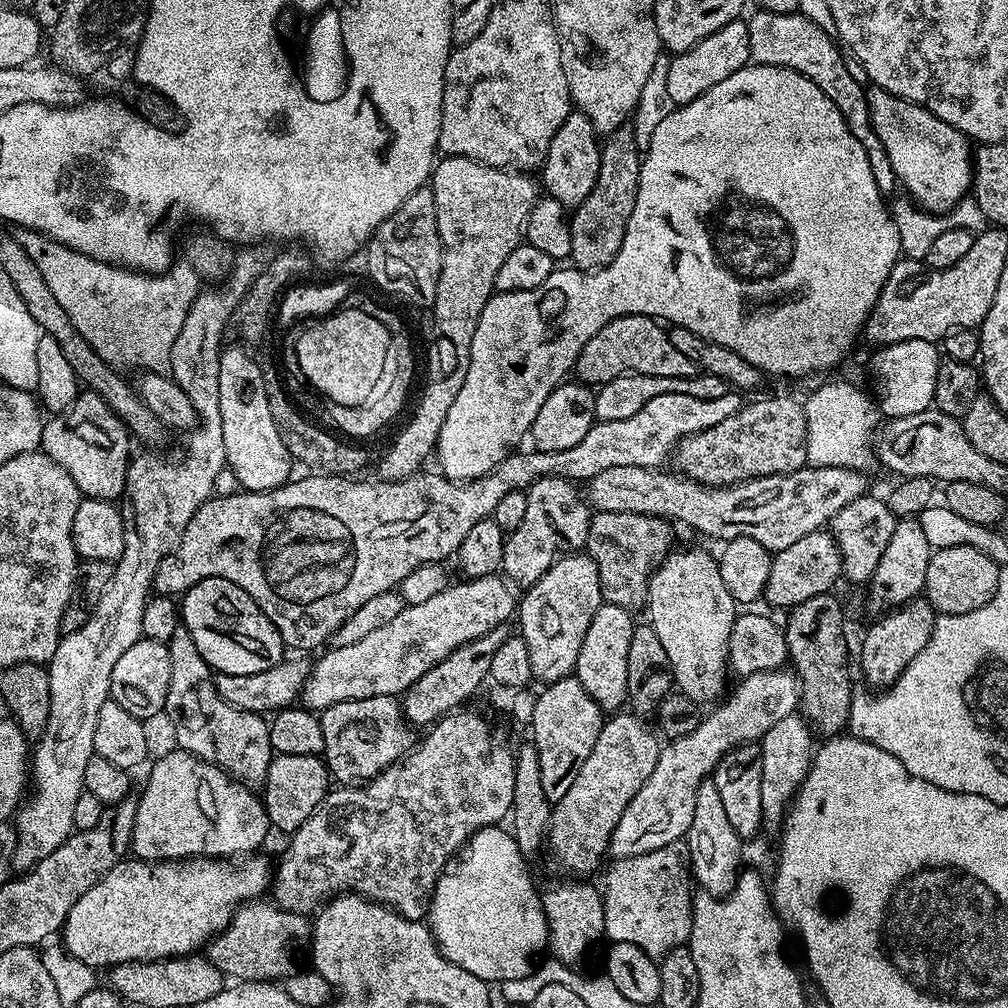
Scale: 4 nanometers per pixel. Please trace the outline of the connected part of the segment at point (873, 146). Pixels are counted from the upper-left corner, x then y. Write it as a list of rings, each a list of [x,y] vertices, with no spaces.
[[[753,11],[753,16],[747,17],[750,30],[750,54],[757,64],[769,64],[779,68],[789,68],[814,82],[834,106],[842,114],[848,132],[862,142],[862,150],[866,150],[866,158],[870,158],[870,171],[874,174],[874,182],[878,182],[878,190],[891,194],[898,188],[898,181],[894,174],[894,166],[890,166],[890,157],[886,155],[886,146],[874,134],[874,126],[868,109],[868,92],[865,85],[859,84],[846,70],[845,53],[841,45],[834,39],[833,33],[825,25],[815,24],[803,12],[765,12]]]

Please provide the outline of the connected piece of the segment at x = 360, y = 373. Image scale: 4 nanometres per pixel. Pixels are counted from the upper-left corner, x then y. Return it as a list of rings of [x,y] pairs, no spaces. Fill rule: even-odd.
[[[350,309],[334,311],[307,326],[309,328],[304,333],[296,336],[298,366],[307,383],[316,387],[325,396],[325,401],[347,408],[364,404],[366,398],[370,398],[370,390],[374,390],[374,382],[378,382],[378,374],[382,374],[382,362],[386,362],[386,350],[390,341],[386,326],[362,310]]]

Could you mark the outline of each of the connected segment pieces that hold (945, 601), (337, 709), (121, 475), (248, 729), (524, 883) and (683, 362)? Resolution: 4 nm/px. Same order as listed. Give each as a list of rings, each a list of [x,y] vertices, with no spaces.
[[[969,544],[937,548],[933,551],[926,569],[923,599],[942,616],[970,614],[970,610],[978,610],[978,606],[986,606],[986,602],[994,598],[998,590],[1000,569],[1001,565],[996,564],[994,558],[982,554],[982,550]]]
[[[379,696],[378,698],[358,698],[357,700],[343,700],[334,702],[334,706],[323,709],[319,713],[322,726],[322,742],[324,755],[322,757],[328,766],[328,775],[337,785],[355,786],[361,782],[373,780],[383,768],[398,763],[407,756],[417,743],[413,725],[404,717],[401,701],[395,696]]]
[[[81,391],[69,408],[45,419],[40,448],[74,478],[81,497],[119,501],[124,495],[130,463],[130,433],[96,392]]]
[[[181,626],[167,643],[170,650],[170,690],[166,694],[164,712],[176,731],[181,749],[211,764],[217,764],[233,780],[249,786],[263,785],[273,758],[268,720],[261,713],[247,712],[230,706],[216,692],[214,673],[198,654],[194,638]]]
[[[507,827],[483,828],[472,835],[471,840],[460,849],[458,858],[444,869],[432,892],[426,923],[432,929],[440,953],[450,962],[462,966],[462,970],[470,970],[470,974],[485,982],[526,978],[526,974],[532,972],[537,959],[535,956],[545,951],[548,942],[548,923],[544,917],[540,892],[524,860],[525,853],[521,852]]]
[[[619,316],[602,326],[602,330],[582,346],[574,372],[583,383],[599,386],[627,372],[654,374],[658,378],[686,378],[697,375],[698,366],[670,342],[667,331],[653,317]]]

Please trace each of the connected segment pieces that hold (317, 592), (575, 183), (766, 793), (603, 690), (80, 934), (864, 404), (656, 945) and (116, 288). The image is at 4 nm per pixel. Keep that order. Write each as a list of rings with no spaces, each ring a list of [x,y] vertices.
[[[736,390],[722,394],[722,398],[658,394],[658,398],[646,402],[646,406],[642,406],[638,414],[630,414],[630,418],[618,422],[601,420],[593,424],[586,438],[570,446],[570,450],[516,450],[482,478],[467,482],[449,480],[447,476],[429,470],[421,470],[404,480],[377,479],[376,484],[343,475],[304,474],[308,476],[293,479],[272,492],[244,490],[239,493],[241,496],[216,494],[198,506],[172,555],[162,558],[152,586],[155,595],[176,598],[208,576],[226,578],[226,582],[234,582],[236,588],[246,590],[262,614],[274,622],[285,649],[301,648],[304,652],[311,648],[323,649],[338,626],[342,626],[358,606],[370,602],[370,598],[378,598],[378,594],[399,589],[399,584],[423,564],[444,560],[451,552],[453,555],[466,533],[476,523],[489,519],[494,506],[498,506],[505,494],[523,492],[536,480],[547,476],[587,482],[594,478],[594,474],[602,474],[602,470],[610,470],[612,466],[660,468],[663,460],[675,453],[680,441],[730,418],[730,414],[742,407],[740,396]]]
[[[579,110],[569,112],[566,122],[562,122],[562,126],[558,126],[558,134],[554,134],[554,138],[550,142],[548,157],[546,157],[542,165],[542,173],[544,172],[543,191],[547,195],[554,197],[558,202],[562,202],[565,209],[574,210],[587,198],[590,190],[594,190],[594,182],[598,182],[600,145],[601,141],[598,139],[598,133],[594,130],[590,118],[586,114],[579,112]]]
[[[793,714],[777,722],[764,739],[759,741],[762,754],[762,814],[764,824],[783,825],[785,815],[792,806],[792,799],[804,784],[806,774],[812,765],[814,743],[813,729],[803,715]]]
[[[601,603],[598,614],[590,621],[590,630],[582,638],[582,650],[578,650],[578,662],[574,673],[578,682],[586,689],[586,694],[598,702],[601,712],[616,714],[629,703],[628,667],[626,657],[630,655],[630,638],[634,627],[633,613],[622,606]]]
[[[249,854],[239,862],[203,857],[155,862],[125,858],[74,902],[74,910],[70,910],[64,920],[62,945],[65,951],[93,970],[104,970],[122,962],[168,960],[171,956],[199,953],[209,940],[223,932],[240,905],[263,897],[269,891],[274,868],[260,855]]]
[[[832,380],[829,384],[818,385],[809,394],[808,400],[803,401],[809,465],[817,468],[853,468],[862,473],[869,471],[868,467],[874,464],[874,433],[878,428],[878,405],[868,392],[867,394],[844,380]]]
[[[683,843],[662,846],[648,854],[638,854],[625,860],[613,859],[607,865],[608,877],[602,883],[604,898],[604,934],[611,943],[630,942],[653,958],[662,958],[675,948],[687,945],[692,929],[694,880],[690,875],[688,853]]]
[[[24,230],[18,239],[78,334],[94,346],[107,364],[120,370],[160,370],[171,361],[174,340],[202,290],[202,282],[191,264],[176,262],[166,272],[149,274],[78,254],[40,232]]]

